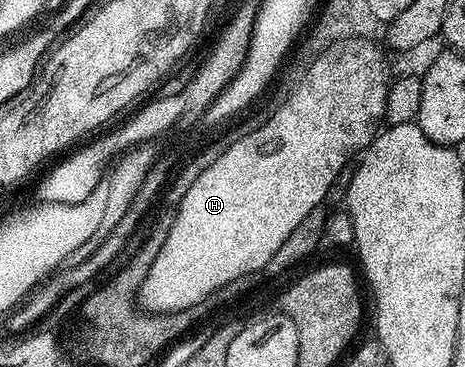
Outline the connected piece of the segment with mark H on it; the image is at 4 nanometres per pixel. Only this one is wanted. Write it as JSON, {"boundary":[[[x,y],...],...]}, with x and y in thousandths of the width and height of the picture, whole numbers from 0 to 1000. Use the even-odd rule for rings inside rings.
{"boundary":[[[720,123],[716,147],[699,150],[680,174],[654,245],[585,335],[568,341],[559,362],[488,392],[428,463],[432,471],[415,488],[413,507],[409,493],[394,518],[387,540],[396,540],[376,561],[381,597],[301,782],[301,842],[320,856],[387,850],[434,828],[497,763],[557,747],[572,730],[589,689],[613,676],[649,597],[703,550],[714,501],[740,458],[751,458],[748,436],[781,420],[809,373],[826,330],[839,229],[828,150],[824,131],[802,139],[800,123]]]}

